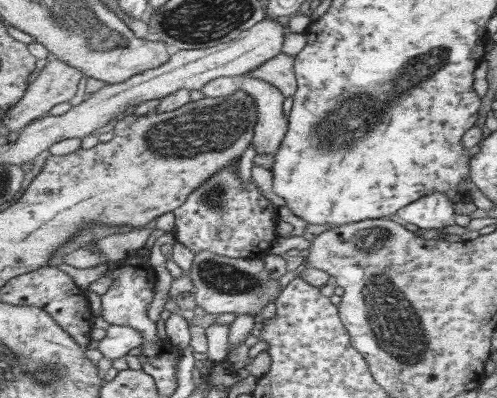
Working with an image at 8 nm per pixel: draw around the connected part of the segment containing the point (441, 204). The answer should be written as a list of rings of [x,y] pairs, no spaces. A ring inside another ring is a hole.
[[[436,190],[408,204],[395,217],[400,217],[404,222],[422,230],[440,230],[455,224],[452,200],[448,199],[446,193]]]

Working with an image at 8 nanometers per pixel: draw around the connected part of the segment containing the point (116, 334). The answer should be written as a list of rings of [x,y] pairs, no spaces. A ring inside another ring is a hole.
[[[111,324],[106,330],[106,336],[98,341],[97,349],[111,361],[124,357],[144,340],[144,335],[130,326]]]

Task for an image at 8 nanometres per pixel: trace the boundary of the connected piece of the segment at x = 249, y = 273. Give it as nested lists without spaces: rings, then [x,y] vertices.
[[[200,251],[194,255],[190,266],[189,277],[194,285],[194,296],[197,306],[201,306],[208,314],[250,314],[256,316],[260,310],[270,304],[275,303],[280,296],[280,281],[270,278],[262,259],[239,259],[228,258],[226,256],[211,253],[210,251]]]

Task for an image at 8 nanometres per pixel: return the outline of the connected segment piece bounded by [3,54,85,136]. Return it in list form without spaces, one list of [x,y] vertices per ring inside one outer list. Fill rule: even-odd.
[[[50,54],[48,59],[48,63],[40,71],[38,78],[27,88],[24,97],[19,100],[3,120],[4,127],[12,132],[12,136],[18,134],[20,130],[34,120],[46,116],[54,106],[64,102],[68,103],[78,91],[78,84],[81,78],[85,76],[84,73],[80,69],[53,56],[53,54]]]

